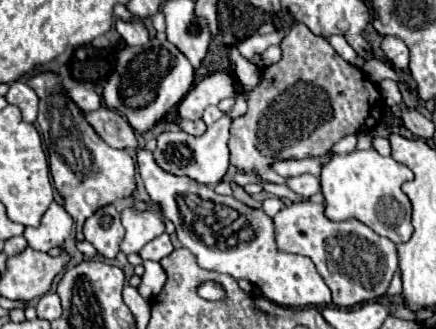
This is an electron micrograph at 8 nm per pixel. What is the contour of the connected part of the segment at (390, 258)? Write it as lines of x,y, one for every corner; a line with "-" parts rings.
294,202
286,206
282,212
274,216
276,224
276,244
282,252
292,252
292,254
302,254
308,256
314,264
318,274
324,278
328,288
332,290
332,304
338,308
352,308
356,304
376,300
386,296
390,280
394,272
398,270
398,256
396,256
396,246
384,238
378,236
374,230
364,226
358,220
344,220
344,222
332,222
324,216
324,204
314,204
314,202

